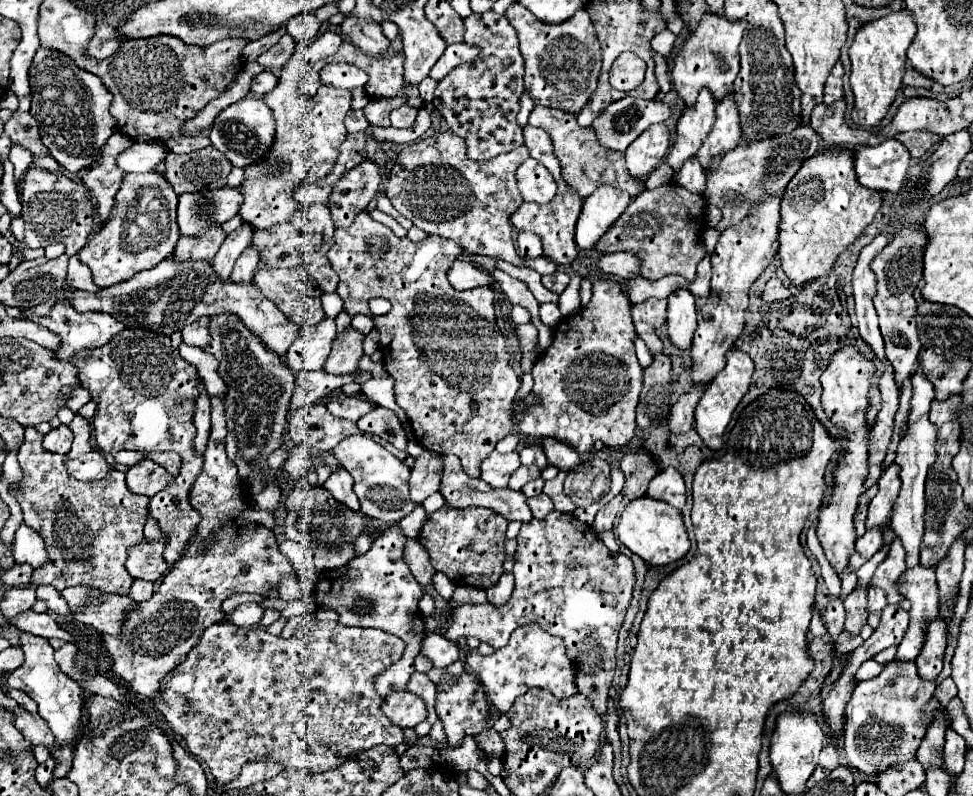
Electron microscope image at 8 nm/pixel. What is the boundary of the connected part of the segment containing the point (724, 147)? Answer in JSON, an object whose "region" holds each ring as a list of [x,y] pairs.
{"region":[[[728,94],[726,98],[722,98],[716,104],[716,122],[714,122],[710,134],[706,136],[706,142],[700,146],[700,150],[696,154],[704,170],[710,166],[712,156],[720,154],[720,152],[728,152],[738,144],[738,140],[742,136],[738,118],[740,118],[740,114],[738,114],[738,106],[734,106],[734,94]]]}

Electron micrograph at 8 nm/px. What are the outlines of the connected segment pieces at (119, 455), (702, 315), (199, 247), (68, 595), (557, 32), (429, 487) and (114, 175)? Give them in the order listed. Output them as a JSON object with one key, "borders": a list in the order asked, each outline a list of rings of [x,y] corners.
{"borders":[[[[122,450],[122,452],[116,452],[114,454],[114,460],[116,464],[124,464],[124,466],[130,466],[130,464],[136,464],[140,460],[140,452],[130,452],[130,450]]],[[[770,196],[766,202],[760,202],[752,208],[752,212],[736,226],[730,226],[722,232],[716,250],[712,254],[712,292],[706,300],[706,304],[698,310],[698,328],[694,332],[694,342],[692,342],[692,380],[702,382],[704,386],[712,382],[712,378],[724,368],[724,354],[732,348],[736,338],[740,336],[744,328],[744,310],[748,306],[748,290],[752,282],[762,274],[762,270],[770,264],[770,260],[776,254],[778,248],[778,224],[780,224],[780,198]]],[[[214,226],[210,230],[206,230],[202,236],[196,238],[180,238],[178,246],[174,250],[174,260],[182,262],[182,260],[206,260],[212,262],[214,254],[218,252],[218,248],[222,246],[226,234],[220,226]]],[[[74,586],[74,588],[62,590],[60,594],[62,594],[62,598],[68,602],[70,610],[76,612],[76,610],[82,610],[82,608],[84,608],[84,602],[92,600],[92,598],[90,598],[92,592],[94,592],[94,588],[90,588],[90,586]]],[[[516,2],[506,10],[506,18],[518,34],[520,52],[526,64],[524,86],[534,102],[578,114],[578,110],[582,110],[590,94],[596,90],[602,62],[600,44],[596,44],[598,38],[594,34],[588,10],[576,10],[574,18],[562,24],[544,24],[538,22],[538,18],[534,18],[534,14],[530,14],[530,10],[526,10],[520,2]]],[[[424,450],[412,468],[410,476],[410,498],[418,504],[422,504],[430,494],[438,492],[438,478],[442,468],[442,456]]],[[[120,132],[112,134],[102,150],[102,164],[96,168],[90,168],[82,176],[82,182],[86,184],[92,198],[96,200],[96,212],[104,224],[110,218],[110,210],[114,206],[114,196],[120,190],[120,184],[124,178],[122,170],[116,166],[116,156],[122,150],[126,150],[126,146],[130,146],[130,144],[132,144],[132,140],[126,138],[124,134],[120,134]]]]}

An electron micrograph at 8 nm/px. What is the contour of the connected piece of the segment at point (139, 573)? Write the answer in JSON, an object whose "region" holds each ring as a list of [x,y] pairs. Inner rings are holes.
{"region":[[[164,538],[160,542],[142,540],[140,544],[130,548],[128,560],[126,560],[126,570],[130,572],[132,578],[142,578],[142,580],[156,582],[158,578],[162,578],[168,572],[168,564],[162,558],[164,542],[166,542]],[[148,548],[158,548],[158,552],[148,554]]]}

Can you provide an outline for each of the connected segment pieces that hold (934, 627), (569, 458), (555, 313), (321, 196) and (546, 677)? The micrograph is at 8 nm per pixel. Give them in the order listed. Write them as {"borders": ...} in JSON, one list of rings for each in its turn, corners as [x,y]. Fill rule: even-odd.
{"borders":[[[[938,616],[926,622],[926,638],[924,646],[914,660],[918,666],[918,674],[924,680],[934,680],[942,672],[942,660],[946,650],[946,628],[948,624]]],[[[542,438],[542,444],[540,444],[546,452],[546,458],[552,466],[560,468],[560,470],[568,470],[568,468],[574,468],[580,458],[578,458],[578,452],[572,448],[572,446],[566,446],[554,438]]],[[[540,304],[540,320],[546,324],[546,326],[556,326],[558,320],[560,320],[560,310],[556,304]]],[[[304,184],[296,190],[296,200],[302,202],[302,206],[312,204],[326,204],[332,188],[330,186],[316,186],[316,184]]],[[[534,624],[516,628],[510,636],[508,646],[496,650],[492,656],[480,656],[478,652],[470,650],[466,656],[466,666],[482,682],[490,702],[500,712],[510,710],[514,700],[534,686],[550,690],[556,698],[566,698],[578,692],[574,684],[574,670],[570,666],[562,640],[546,634],[542,628],[534,628]]]]}

